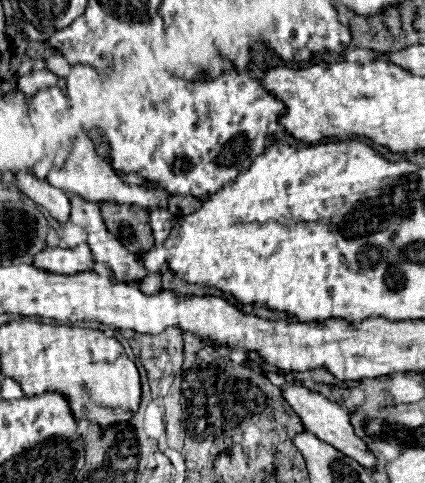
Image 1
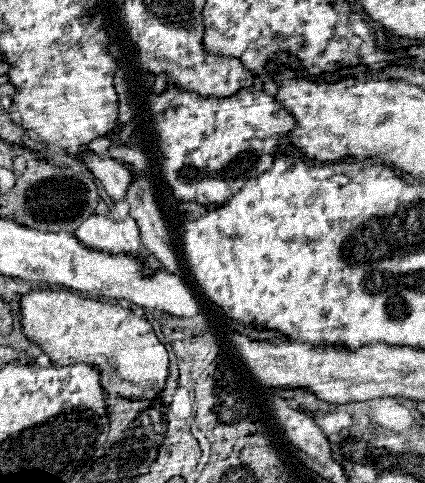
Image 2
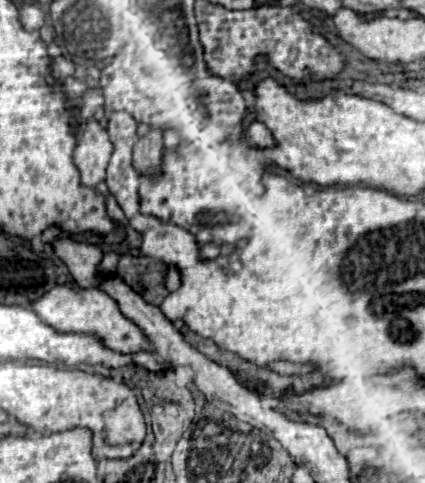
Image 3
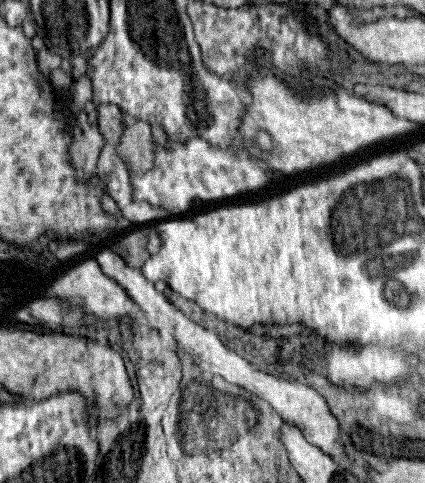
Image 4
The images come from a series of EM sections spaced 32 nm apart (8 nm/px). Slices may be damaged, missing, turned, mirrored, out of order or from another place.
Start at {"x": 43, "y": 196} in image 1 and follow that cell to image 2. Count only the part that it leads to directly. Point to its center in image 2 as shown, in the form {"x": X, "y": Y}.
{"x": 117, "y": 180}

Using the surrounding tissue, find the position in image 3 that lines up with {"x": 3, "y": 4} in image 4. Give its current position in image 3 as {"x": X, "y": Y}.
{"x": 21, "y": 11}

